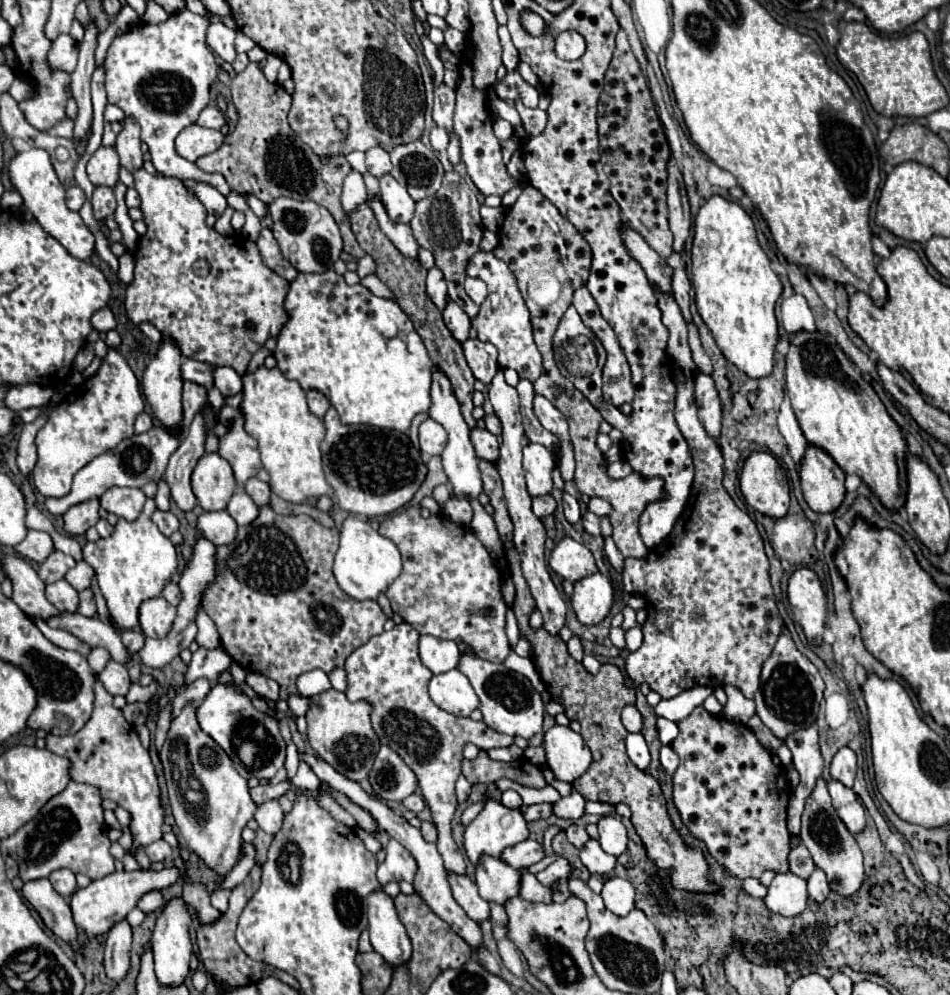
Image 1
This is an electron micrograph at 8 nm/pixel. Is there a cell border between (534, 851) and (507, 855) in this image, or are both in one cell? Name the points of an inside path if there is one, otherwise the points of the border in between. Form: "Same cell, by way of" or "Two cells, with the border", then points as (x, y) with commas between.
Same cell, by way of (522, 858)

